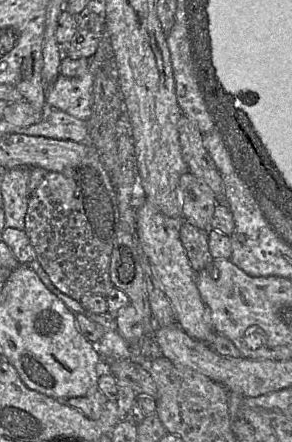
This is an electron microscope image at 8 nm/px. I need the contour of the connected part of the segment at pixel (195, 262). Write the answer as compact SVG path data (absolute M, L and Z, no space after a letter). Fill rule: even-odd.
M182 222L180 227L180 241L195 272L204 270L214 261L208 247L207 233L187 222Z

